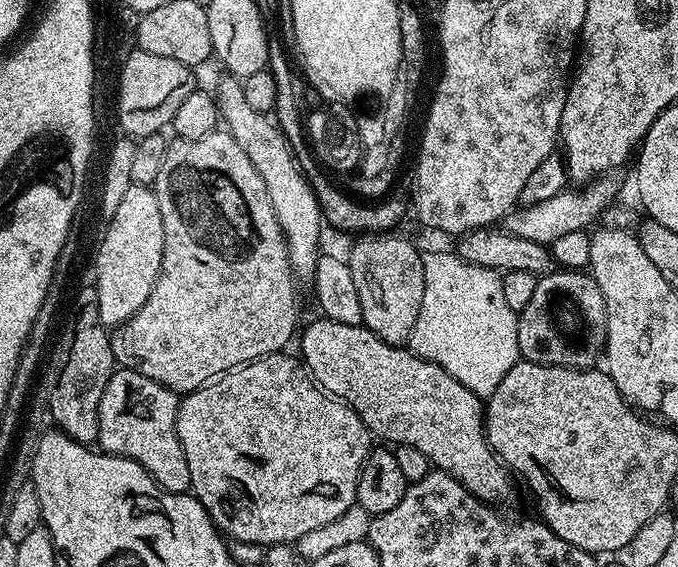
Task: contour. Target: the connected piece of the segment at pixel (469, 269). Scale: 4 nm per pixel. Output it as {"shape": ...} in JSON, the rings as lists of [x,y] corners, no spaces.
{"shape":[[[452,250],[425,251],[422,270],[422,310],[418,310],[418,322],[414,322],[407,347],[423,360],[442,366],[446,374],[458,378],[475,396],[492,396],[502,378],[522,359],[518,350],[518,313],[506,302],[501,273],[466,262]]]}

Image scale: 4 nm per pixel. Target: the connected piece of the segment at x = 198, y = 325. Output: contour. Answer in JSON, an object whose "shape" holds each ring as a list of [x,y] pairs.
{"shape":[[[226,130],[211,132],[206,134],[206,138],[197,140],[173,139],[166,150],[166,159],[162,162],[162,170],[156,179],[154,191],[158,198],[158,210],[162,210],[164,231],[162,266],[154,282],[154,290],[150,290],[150,298],[146,298],[143,306],[125,324],[117,324],[111,329],[113,361],[121,368],[129,368],[166,386],[172,392],[187,394],[240,367],[241,364],[248,364],[263,356],[272,356],[275,352],[285,351],[289,347],[287,344],[291,340],[293,343],[298,332],[298,327],[296,328],[296,319],[300,316],[300,304],[296,301],[298,284],[292,275],[284,231],[278,226],[274,206],[270,206],[270,194],[266,194],[266,182],[262,182],[258,170],[254,170],[254,162],[246,158],[242,146],[238,146],[238,142],[234,142],[234,138]]]}

